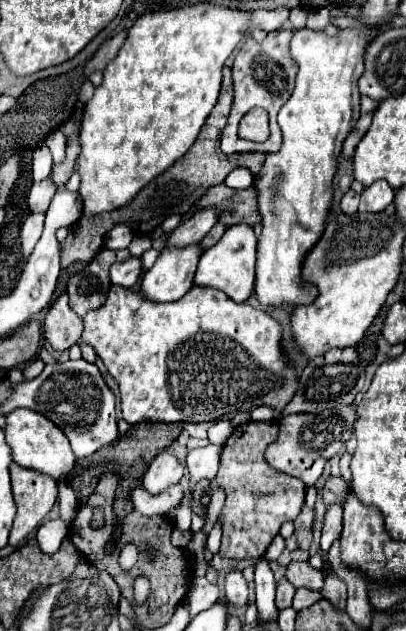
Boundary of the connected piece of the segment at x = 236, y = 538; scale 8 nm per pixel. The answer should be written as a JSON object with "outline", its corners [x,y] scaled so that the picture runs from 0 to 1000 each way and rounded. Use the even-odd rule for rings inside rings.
{"outline":[[[608,667],[579,677],[559,702],[549,705],[539,746],[520,759],[515,772],[500,778],[490,791],[495,813],[505,816],[525,775],[549,775],[559,791],[554,803],[539,816],[544,826],[544,870],[539,880],[554,886],[633,886],[653,880],[663,861],[687,845],[692,832],[707,826],[722,826],[751,791],[751,765],[707,753],[687,750],[672,740],[658,740],[648,718],[653,708],[677,696],[682,689],[682,667]]]}

